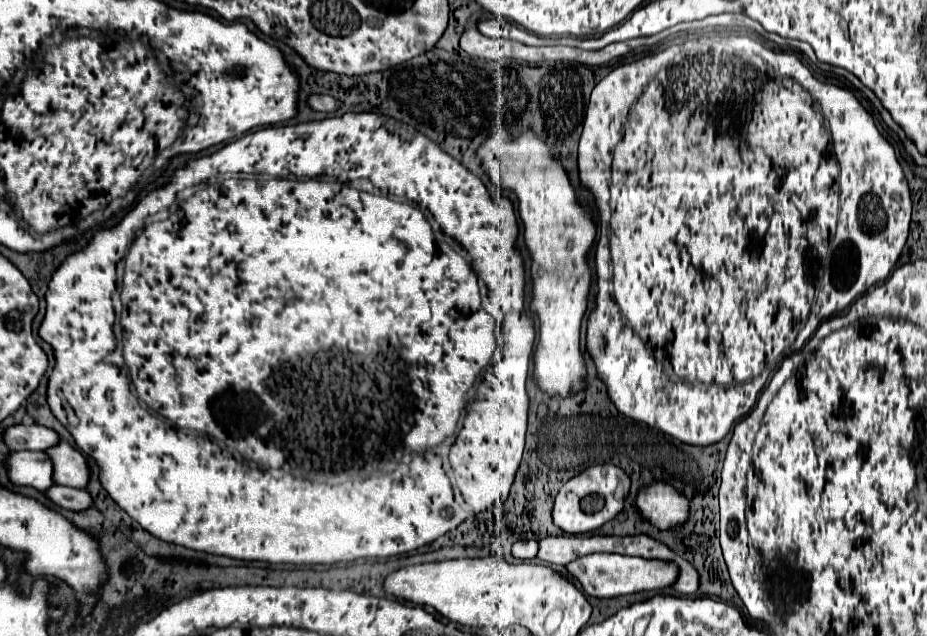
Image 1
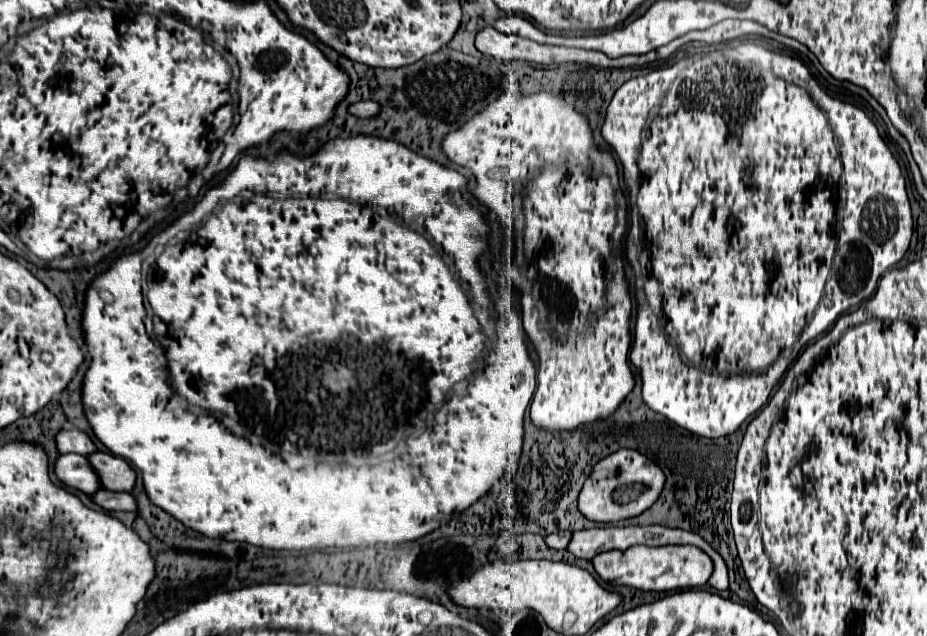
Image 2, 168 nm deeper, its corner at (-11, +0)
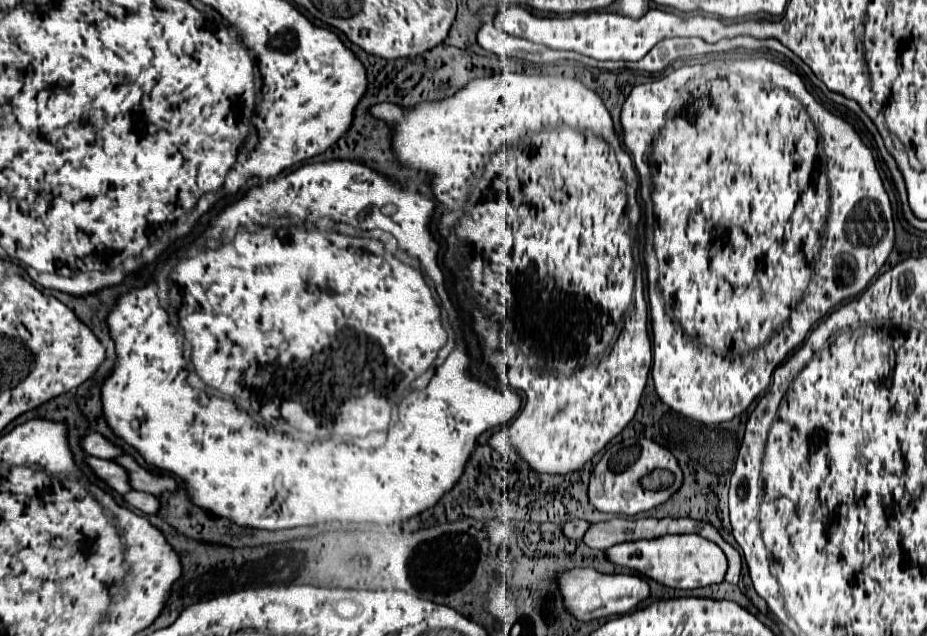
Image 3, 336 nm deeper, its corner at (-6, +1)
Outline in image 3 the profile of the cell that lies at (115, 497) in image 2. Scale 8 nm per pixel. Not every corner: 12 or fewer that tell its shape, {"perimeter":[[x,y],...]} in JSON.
{"perimeter":[[129,491],[123,495],[129,505],[153,515],[159,509],[157,497]]}

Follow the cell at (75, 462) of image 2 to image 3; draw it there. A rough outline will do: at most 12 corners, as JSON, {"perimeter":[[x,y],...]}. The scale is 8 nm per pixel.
{"perimeter":[[85,457],[97,479],[115,493],[131,491],[127,473],[113,461]]}

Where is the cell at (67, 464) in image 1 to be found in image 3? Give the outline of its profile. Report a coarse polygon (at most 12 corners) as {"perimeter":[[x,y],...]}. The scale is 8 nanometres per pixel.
{"perimeter":[[129,455],[115,457],[129,473],[135,491],[161,495],[177,481],[159,471],[145,471]]}

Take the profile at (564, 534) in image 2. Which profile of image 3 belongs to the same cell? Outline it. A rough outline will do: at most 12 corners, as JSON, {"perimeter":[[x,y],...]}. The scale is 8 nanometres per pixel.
{"perimeter":[[575,519],[565,523],[567,539],[581,539],[587,531],[587,521]]}

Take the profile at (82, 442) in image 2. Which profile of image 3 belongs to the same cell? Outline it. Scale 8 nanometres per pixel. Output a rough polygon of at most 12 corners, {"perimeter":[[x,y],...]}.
{"perimeter":[[87,433],[79,447],[93,457],[113,459],[123,451],[99,433]]}

